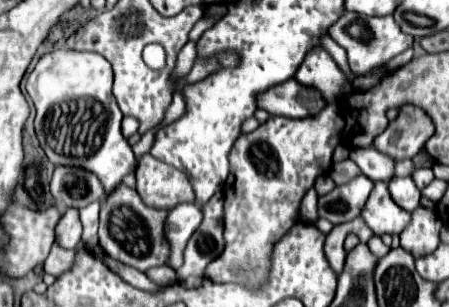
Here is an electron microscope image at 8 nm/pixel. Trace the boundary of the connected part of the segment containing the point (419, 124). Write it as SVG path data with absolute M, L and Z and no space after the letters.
M414 105L400 107L400 115L390 121L388 129L374 139L374 147L386 153L394 161L412 159L424 149L428 137L432 137L432 119Z

